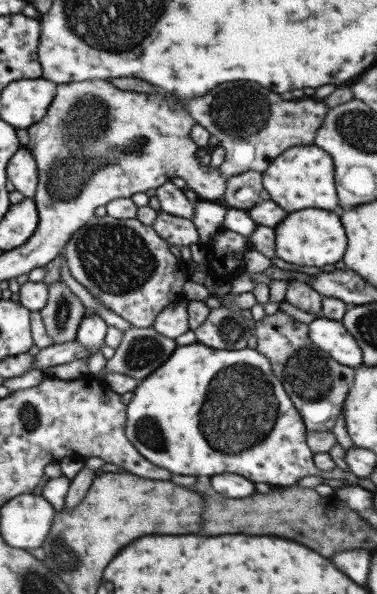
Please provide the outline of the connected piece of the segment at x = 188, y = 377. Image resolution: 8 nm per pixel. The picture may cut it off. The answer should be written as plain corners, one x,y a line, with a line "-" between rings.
197,341
192,344
176,346
169,358
155,369
149,376
139,381
133,390
131,400
126,404
125,437
133,447
143,455
149,463
163,467
175,475
217,475
217,473
237,473
249,481
255,483
269,483
269,485
293,486
306,475
324,475
320,469
315,467
312,457
313,452
306,444
306,429
302,423
299,412
294,408
289,396
270,369
269,361
260,351
250,348
237,348
236,350
216,350
206,345
199,344

